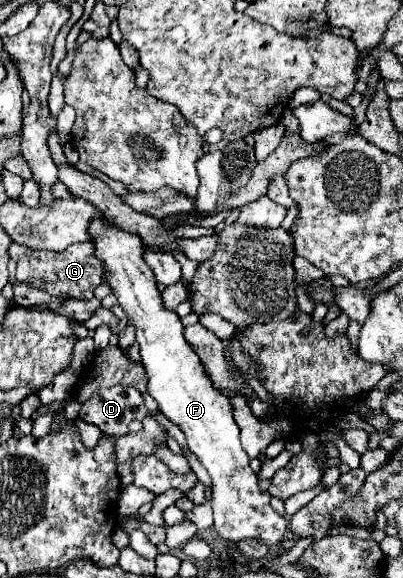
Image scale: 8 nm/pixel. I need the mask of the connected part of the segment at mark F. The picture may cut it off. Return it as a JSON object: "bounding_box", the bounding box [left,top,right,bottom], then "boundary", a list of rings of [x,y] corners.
{"bounding_box":[88,217,288,557],"boundary":[[[100,217],[88,225],[88,235],[96,249],[96,257],[104,263],[108,287],[116,295],[118,305],[132,319],[136,343],[140,345],[140,363],[148,375],[148,393],[158,401],[160,411],[186,435],[188,449],[208,469],[212,477],[212,509],[214,527],[222,539],[242,541],[256,537],[266,541],[270,557],[276,555],[286,535],[288,521],[270,507],[270,495],[258,487],[258,477],[250,469],[250,459],[240,445],[240,429],[232,417],[232,405],[206,375],[200,357],[184,339],[180,317],[166,309],[156,289],[152,269],[144,261],[144,245],[138,235],[122,231],[112,221]]]}

